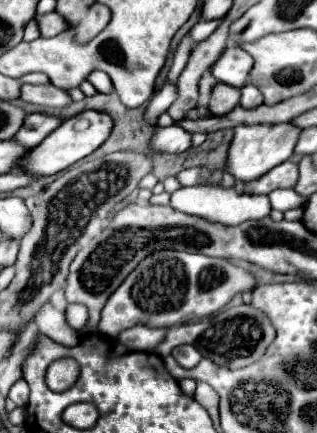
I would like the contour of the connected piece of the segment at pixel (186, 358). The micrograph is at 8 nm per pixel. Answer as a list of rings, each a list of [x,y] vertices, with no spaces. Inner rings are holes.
[[[184,344],[184,346],[178,346],[172,350],[172,356],[176,358],[176,362],[182,366],[182,368],[194,368],[202,358],[200,358],[200,352],[196,352],[196,348],[192,348],[192,344]]]

